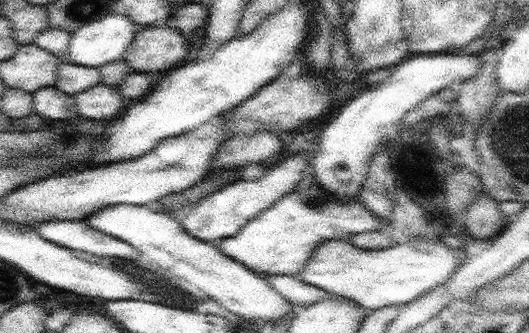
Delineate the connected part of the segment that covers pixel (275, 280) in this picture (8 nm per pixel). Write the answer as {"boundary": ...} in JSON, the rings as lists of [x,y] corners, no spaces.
{"boundary":[[[261,274],[267,284],[279,292],[291,306],[309,306],[313,302],[319,302],[323,298],[329,298],[329,294],[319,288],[319,286],[313,286],[309,282],[303,282],[301,276],[291,276],[291,274]]]}

